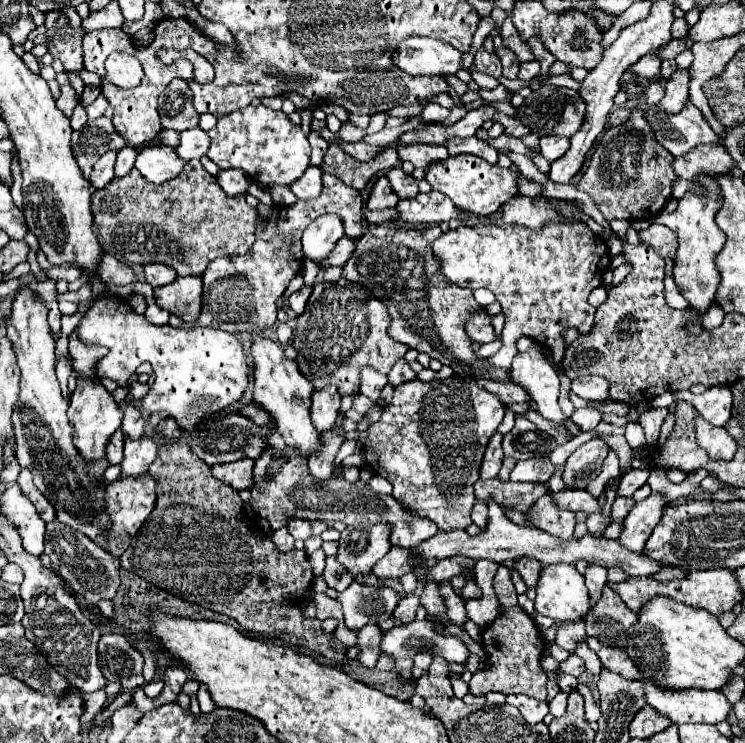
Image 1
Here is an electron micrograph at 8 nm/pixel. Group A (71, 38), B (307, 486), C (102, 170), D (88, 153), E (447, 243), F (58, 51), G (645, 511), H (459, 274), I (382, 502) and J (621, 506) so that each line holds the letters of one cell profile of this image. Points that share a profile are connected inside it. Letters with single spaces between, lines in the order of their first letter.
A F
B I
C
D
E H
G
J

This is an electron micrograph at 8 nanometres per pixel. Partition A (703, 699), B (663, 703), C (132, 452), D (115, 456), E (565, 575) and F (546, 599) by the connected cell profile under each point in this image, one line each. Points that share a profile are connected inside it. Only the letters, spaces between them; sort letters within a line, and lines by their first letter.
A B
C
D
E F

